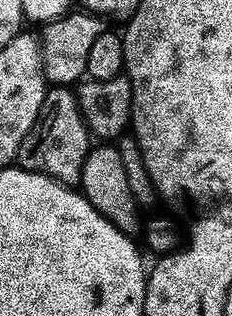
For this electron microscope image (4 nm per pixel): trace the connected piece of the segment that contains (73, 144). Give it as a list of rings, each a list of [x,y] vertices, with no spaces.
[[[63,101],[55,109],[55,114],[44,123],[40,129],[29,132],[23,138],[19,147],[18,164],[31,173],[40,173],[50,177],[59,184],[75,187],[82,182],[83,168],[87,158],[93,152],[93,134],[87,127],[87,122],[82,113],[74,104]]]

